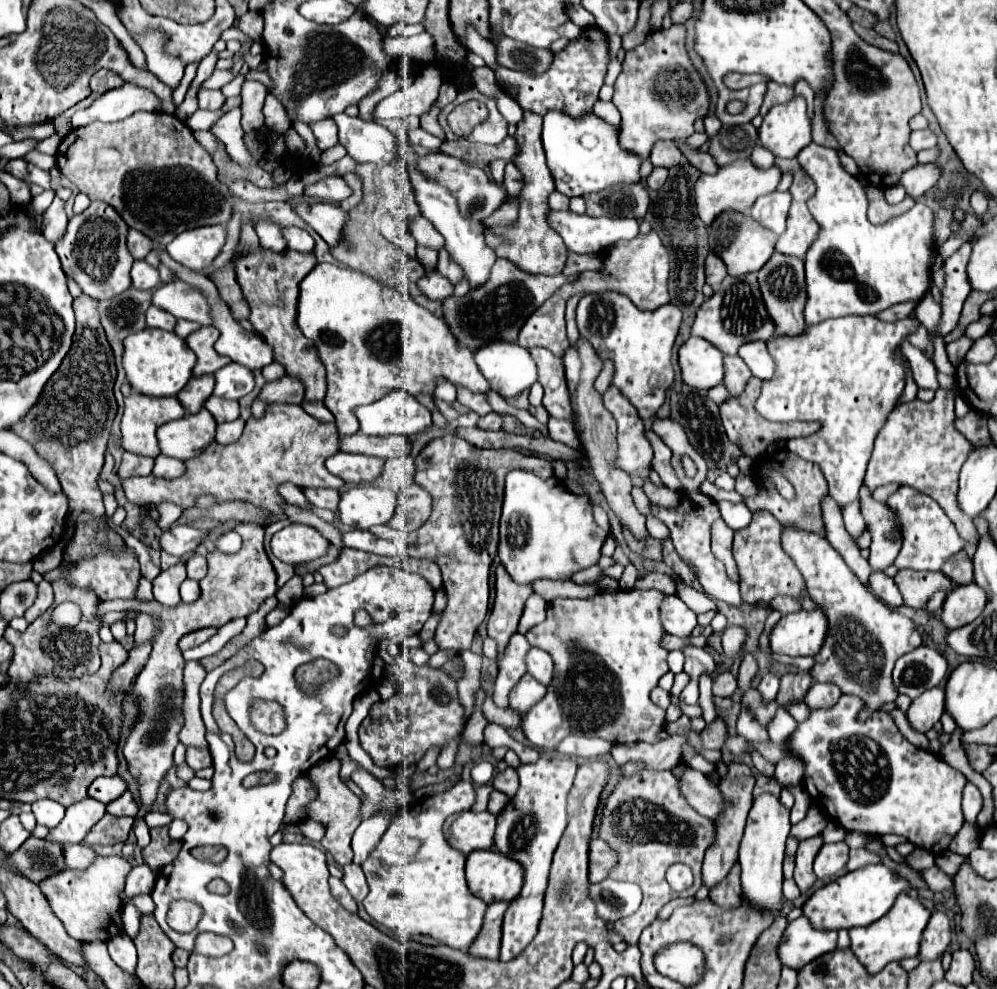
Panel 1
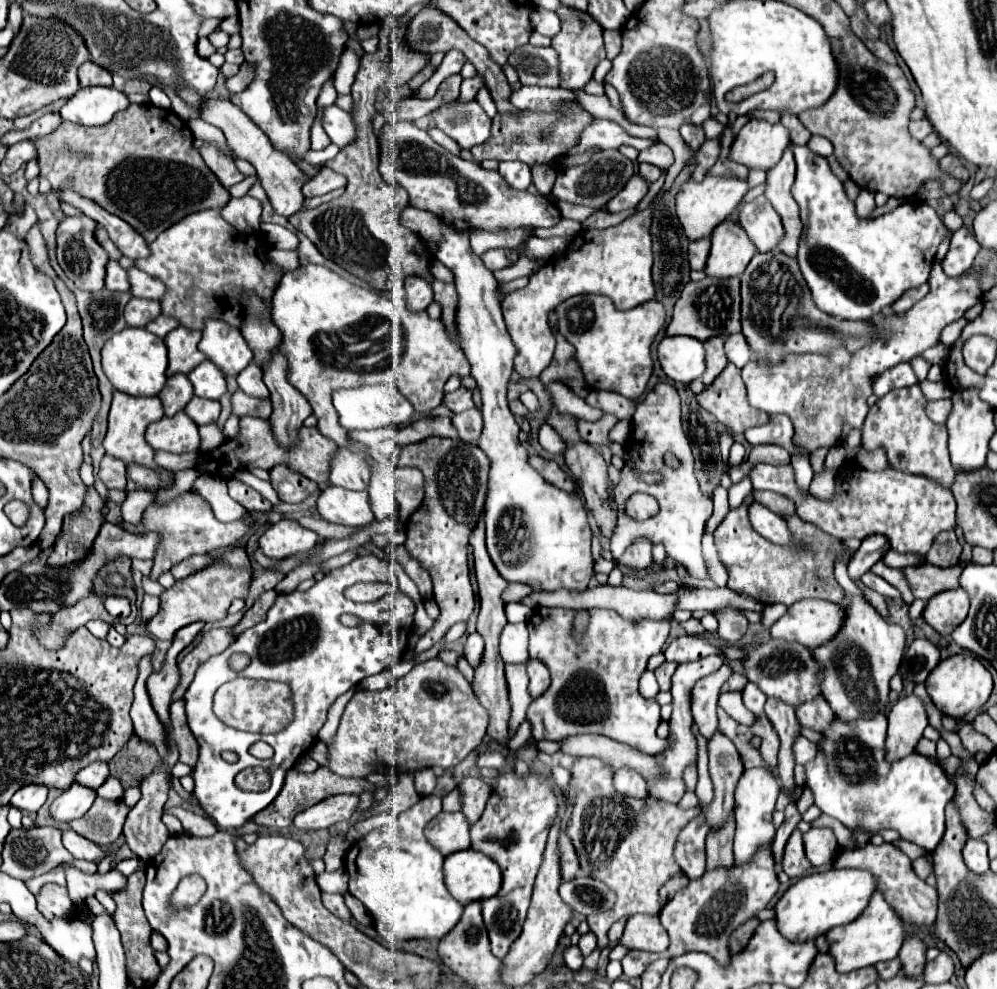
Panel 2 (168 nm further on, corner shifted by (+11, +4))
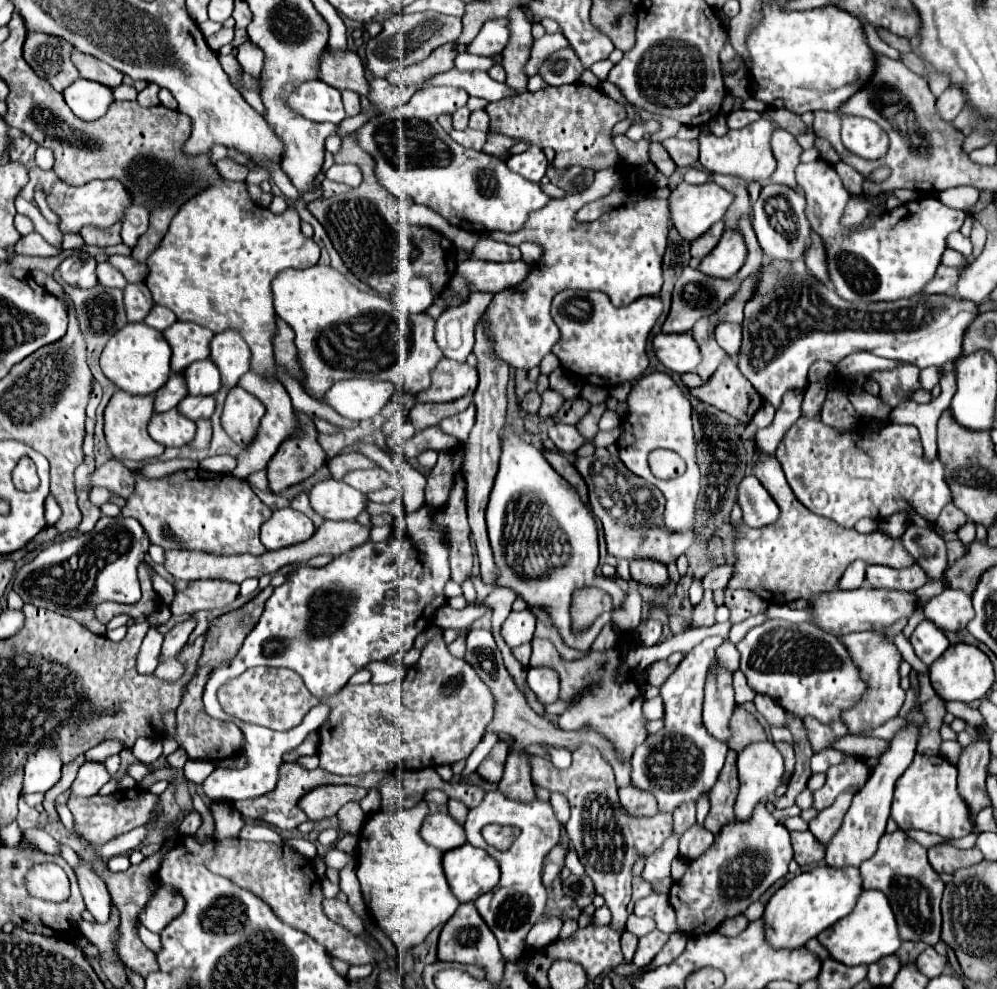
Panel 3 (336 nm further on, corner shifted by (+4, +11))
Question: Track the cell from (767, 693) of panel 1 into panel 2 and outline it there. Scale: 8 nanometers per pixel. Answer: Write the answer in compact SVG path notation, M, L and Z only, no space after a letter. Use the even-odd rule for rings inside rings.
M748 682L744 692L742 692L742 698L744 698L744 706L754 712L754 714L762 714L764 712L764 702L766 702L766 694L762 690L756 690L756 684Z

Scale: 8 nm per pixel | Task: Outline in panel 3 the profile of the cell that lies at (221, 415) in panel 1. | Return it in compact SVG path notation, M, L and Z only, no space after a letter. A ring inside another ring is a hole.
M187 395L179 407L177 407L185 417L199 421L199 419L211 419L213 411L215 411L215 399L213 397L195 397L195 395Z

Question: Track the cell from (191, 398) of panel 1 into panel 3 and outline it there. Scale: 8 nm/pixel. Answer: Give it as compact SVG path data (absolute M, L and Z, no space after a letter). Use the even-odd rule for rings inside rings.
M173 373L169 377L169 381L155 393L155 411L163 413L163 411L171 411L173 407L179 405L179 401L183 397L187 397L187 383L185 377L181 373Z

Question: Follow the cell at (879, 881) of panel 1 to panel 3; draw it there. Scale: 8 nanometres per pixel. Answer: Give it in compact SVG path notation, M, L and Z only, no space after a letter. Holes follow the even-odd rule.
M815 867L783 885L767 903L763 919L767 925L767 939L773 947L795 949L803 947L809 939L849 915L859 895L863 893L863 879L857 867Z

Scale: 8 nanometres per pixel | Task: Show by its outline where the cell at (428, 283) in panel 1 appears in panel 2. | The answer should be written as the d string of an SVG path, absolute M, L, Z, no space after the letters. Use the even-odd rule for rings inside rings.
M408 276L406 278L406 304L408 304L408 310L412 310L412 312L426 310L430 302L432 302L430 284L420 276Z

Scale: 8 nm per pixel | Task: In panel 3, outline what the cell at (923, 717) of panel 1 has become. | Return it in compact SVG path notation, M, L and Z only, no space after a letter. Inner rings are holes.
M911 709L907 713L905 721L907 721L905 727L889 741L889 749L879 757L879 763L873 769L867 783L863 785L863 789L853 797L851 807L845 815L841 829L835 835L835 839L831 839L831 843L827 845L825 861L829 867L847 867L847 865L859 867L863 859L869 859L877 851L877 843L879 843L881 835L885 833L885 825L889 819L889 807L891 807L891 799L893 799L895 781L905 773L905 769L911 765L911 761L915 757L919 735L925 725L925 715L921 709Z

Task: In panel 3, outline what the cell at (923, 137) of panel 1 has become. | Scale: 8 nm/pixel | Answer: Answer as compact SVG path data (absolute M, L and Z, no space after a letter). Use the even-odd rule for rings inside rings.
M945 89L945 93L937 99L937 113L947 123L951 123L961 113L963 107L965 107L963 93L955 89Z

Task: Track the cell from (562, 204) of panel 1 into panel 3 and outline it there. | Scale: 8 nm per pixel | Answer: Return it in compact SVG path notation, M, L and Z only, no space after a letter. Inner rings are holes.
M583 83L561 85L561 87L543 87L535 93L521 93L515 99L501 99L485 107L491 117L489 135L501 133L517 141L525 141L537 147L555 149L555 161L551 167L565 169L571 165L587 167L593 171L615 167L617 151L611 143L611 129L615 123L625 119L625 109L603 95L597 89L591 89Z

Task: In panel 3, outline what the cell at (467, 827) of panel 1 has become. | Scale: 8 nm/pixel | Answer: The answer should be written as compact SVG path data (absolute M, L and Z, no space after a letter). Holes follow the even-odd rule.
M433 813L433 815L429 815L423 821L421 837L429 845L441 849L443 853L467 843L465 827L461 823L457 823L449 813Z

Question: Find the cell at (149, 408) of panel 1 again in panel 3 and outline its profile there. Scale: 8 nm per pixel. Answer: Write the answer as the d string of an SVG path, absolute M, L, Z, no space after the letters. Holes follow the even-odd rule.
M117 391L107 409L105 409L105 437L107 445L117 459L131 459L131 461L147 461L147 459L157 459L165 447L157 441L151 439L147 433L147 423L155 413L155 397L153 395L131 395L125 391Z

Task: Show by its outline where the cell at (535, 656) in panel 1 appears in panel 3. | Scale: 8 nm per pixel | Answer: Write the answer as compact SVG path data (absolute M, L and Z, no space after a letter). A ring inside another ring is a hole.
M531 667L527 683L543 705L557 701L559 675L551 667Z

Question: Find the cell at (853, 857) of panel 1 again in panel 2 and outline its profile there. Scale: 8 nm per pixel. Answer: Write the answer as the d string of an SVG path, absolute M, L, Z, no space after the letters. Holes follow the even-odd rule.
M868 844L866 848L860 850L848 850L842 852L836 862L836 868L860 868L868 870L876 878L876 890L882 892L886 902L900 914L902 922L906 928L912 928L912 932L920 932L926 926L932 926L936 920L936 908L938 908L938 894L936 888L928 886L924 880L920 880L914 870L912 870L912 860L894 844Z

